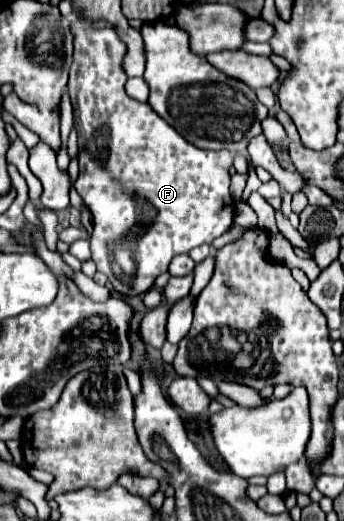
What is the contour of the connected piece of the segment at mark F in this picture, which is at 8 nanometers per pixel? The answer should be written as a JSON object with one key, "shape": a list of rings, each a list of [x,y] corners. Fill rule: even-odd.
{"shape":[[[73,19],[73,21],[71,21],[71,31],[73,31],[73,35],[75,35],[75,55],[73,55],[73,65],[71,65],[71,73],[69,73],[69,85],[67,85],[67,89],[69,89],[69,97],[71,97],[71,105],[73,105],[73,121],[75,121],[75,131],[77,131],[77,137],[79,137],[79,179],[77,179],[77,181],[75,181],[75,189],[77,189],[77,193],[79,193],[79,195],[81,195],[81,199],[83,199],[83,201],[85,201],[85,205],[87,205],[87,209],[89,209],[89,211],[91,211],[91,215],[93,215],[93,233],[91,233],[91,259],[93,259],[93,261],[95,261],[95,265],[97,265],[97,271],[101,271],[101,273],[105,273],[105,275],[107,275],[107,279],[109,279],[109,283],[111,283],[111,285],[113,285],[113,289],[115,289],[115,291],[117,291],[117,293],[121,293],[121,295],[123,295],[123,297],[137,297],[137,295],[141,295],[141,293],[145,293],[145,291],[149,291],[149,289],[151,289],[151,287],[153,287],[153,281],[155,281],[155,279],[157,279],[157,277],[159,277],[159,275],[161,275],[161,273],[165,273],[165,271],[167,271],[167,267],[169,267],[169,263],[171,263],[171,259],[173,259],[173,257],[175,257],[175,255],[179,255],[179,253],[189,253],[189,251],[191,251],[191,249],[195,249],[195,247],[199,247],[199,245],[203,245],[203,243],[213,243],[213,241],[215,241],[215,239],[217,239],[217,237],[221,237],[221,235],[223,235],[223,233],[225,233],[225,231],[229,231],[229,227],[231,227],[231,225],[233,225],[233,217],[235,217],[235,203],[233,203],[233,197],[231,197],[231,191],[229,191],[229,179],[231,179],[231,177],[229,177],[229,167],[231,167],[231,165],[233,165],[233,155],[231,155],[231,153],[229,153],[229,151],[205,151],[205,149],[199,149],[199,147],[193,147],[193,145],[191,145],[191,143],[189,143],[189,141],[187,141],[187,139],[183,139],[183,137],[181,137],[181,135],[177,135],[177,131],[173,131],[173,127],[169,127],[169,125],[167,125],[167,123],[165,123],[165,121],[163,121],[163,119],[161,119],[161,117],[159,117],[159,115],[157,115],[157,113],[155,113],[155,111],[153,111],[153,109],[151,109],[151,107],[149,107],[149,105],[147,105],[147,103],[141,103],[141,101],[135,101],[135,99],[131,99],[131,97],[129,97],[129,95],[127,95],[127,93],[125,93],[125,81],[127,81],[127,77],[125,77],[125,73],[123,73],[123,69],[121,69],[121,59],[123,59],[123,55],[125,55],[125,45],[123,45],[123,41],[121,41],[121,39],[119,39],[119,37],[117,37],[117,33],[115,33],[115,29],[113,29],[113,25],[111,25],[111,23],[105,23],[105,21],[97,21],[97,23],[91,23],[91,21],[85,21],[85,19]],[[97,147],[105,147],[105,149],[107,149],[107,161],[101,161],[101,157],[99,157],[99,149],[97,149]],[[119,241],[121,241],[121,243],[125,243],[125,241],[127,241],[127,243],[129,243],[129,247],[123,247],[123,249],[127,249],[127,255],[123,255],[123,249],[119,249],[119,247],[115,247],[115,243],[119,243]]]}

